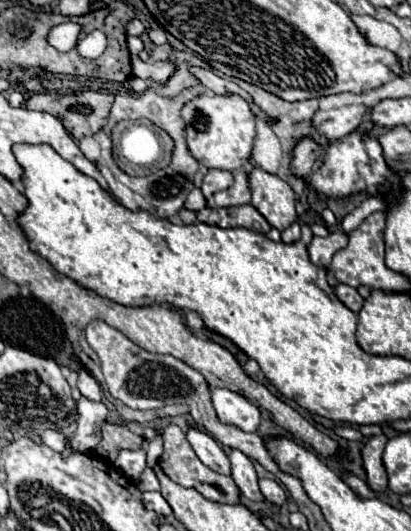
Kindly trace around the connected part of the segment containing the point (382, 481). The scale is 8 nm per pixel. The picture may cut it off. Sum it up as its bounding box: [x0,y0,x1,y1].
[361,435,387,493]

